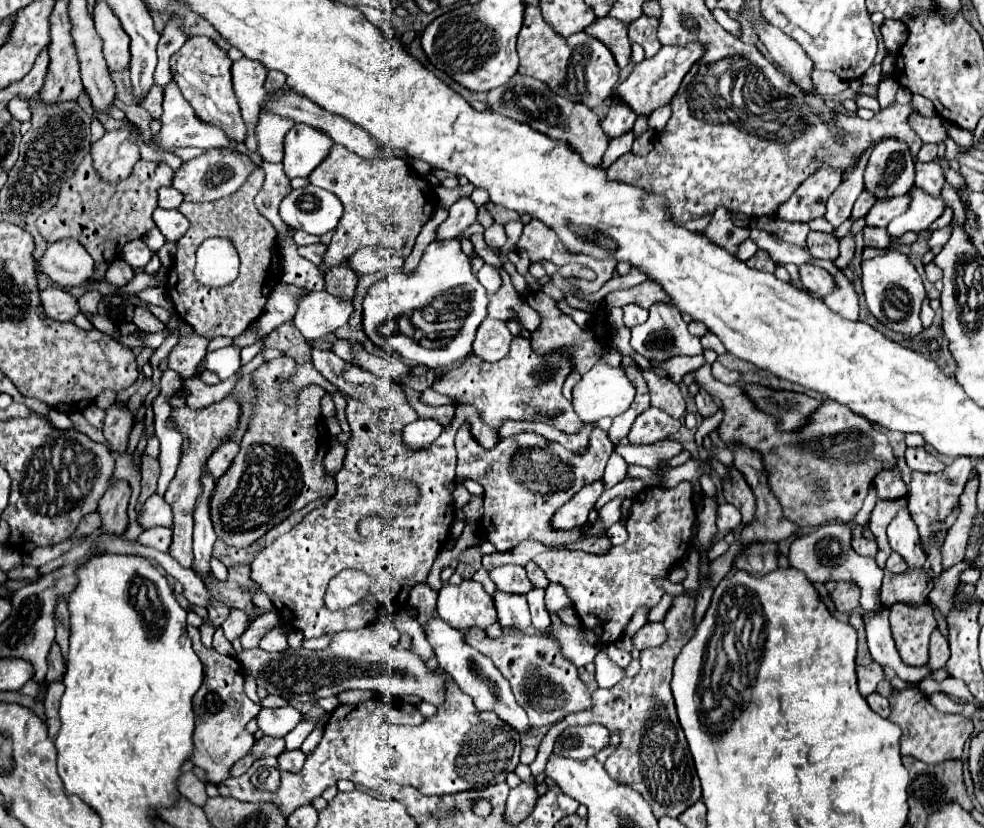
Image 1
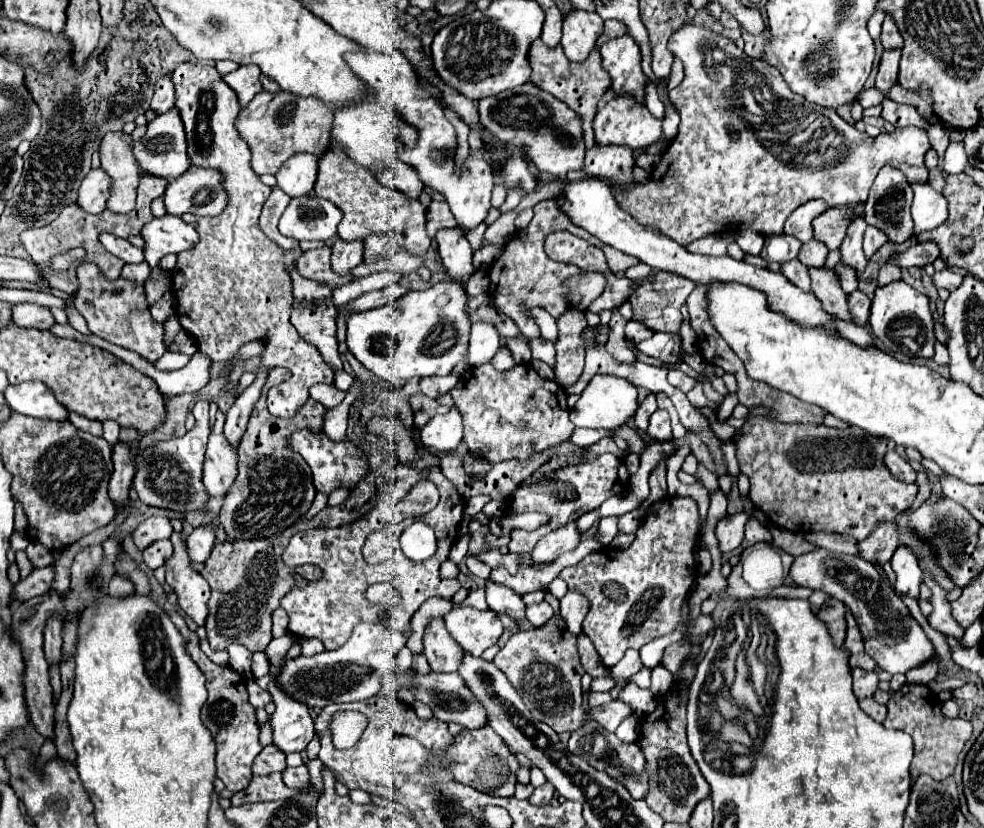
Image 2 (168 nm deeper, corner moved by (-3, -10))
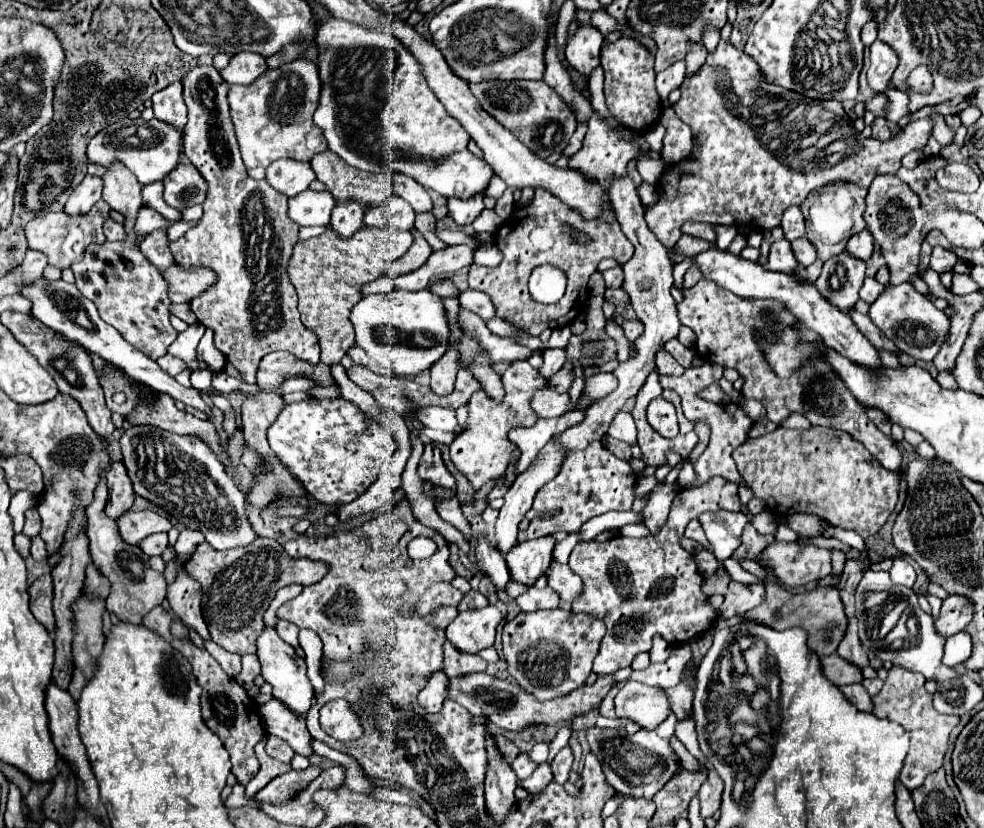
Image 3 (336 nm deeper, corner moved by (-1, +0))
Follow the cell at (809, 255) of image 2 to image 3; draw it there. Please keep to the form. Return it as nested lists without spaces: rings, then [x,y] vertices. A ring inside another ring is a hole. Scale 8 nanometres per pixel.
[[[807,238],[793,240],[791,246],[793,246],[793,252],[795,252],[801,266],[809,266],[809,264],[813,264],[817,260],[817,252],[815,252],[817,248]]]

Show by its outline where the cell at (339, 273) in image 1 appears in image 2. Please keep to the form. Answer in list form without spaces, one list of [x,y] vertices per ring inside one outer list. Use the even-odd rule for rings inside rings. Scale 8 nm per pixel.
[[[337,238],[331,248],[331,266],[337,274],[349,274],[351,268],[363,262],[363,242],[343,242]]]

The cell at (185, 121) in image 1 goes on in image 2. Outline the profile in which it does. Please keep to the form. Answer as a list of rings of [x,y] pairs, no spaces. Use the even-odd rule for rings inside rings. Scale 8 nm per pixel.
[[[173,108],[163,116],[157,116],[153,122],[149,122],[145,138],[141,140],[131,140],[131,150],[137,160],[139,172],[149,174],[149,176],[159,176],[165,178],[167,182],[179,178],[187,168],[189,168],[189,158],[187,158],[187,140],[185,140],[185,128],[179,116],[179,110]]]

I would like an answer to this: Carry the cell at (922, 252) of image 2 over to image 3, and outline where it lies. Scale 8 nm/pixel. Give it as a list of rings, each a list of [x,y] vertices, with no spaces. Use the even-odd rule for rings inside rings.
[[[935,246],[935,248],[931,250],[931,262],[929,262],[929,266],[931,266],[935,272],[951,270],[955,262],[957,262],[957,256],[955,256],[953,252],[949,252],[949,250],[941,248],[941,246]]]

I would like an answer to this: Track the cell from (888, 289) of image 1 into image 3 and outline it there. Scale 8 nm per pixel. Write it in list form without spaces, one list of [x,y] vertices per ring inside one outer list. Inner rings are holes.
[[[909,282],[887,286],[871,304],[869,318],[877,324],[877,328],[881,328],[881,332],[885,332],[885,336],[895,342],[901,352],[917,360],[933,360],[945,340],[945,332],[949,332],[949,318],[943,314],[943,310],[937,310],[931,300],[919,294]]]

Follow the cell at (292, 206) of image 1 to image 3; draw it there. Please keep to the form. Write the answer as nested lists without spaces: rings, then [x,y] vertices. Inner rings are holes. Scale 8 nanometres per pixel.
[[[305,190],[289,198],[289,218],[299,226],[329,226],[331,210],[335,208],[335,198],[323,190]]]

